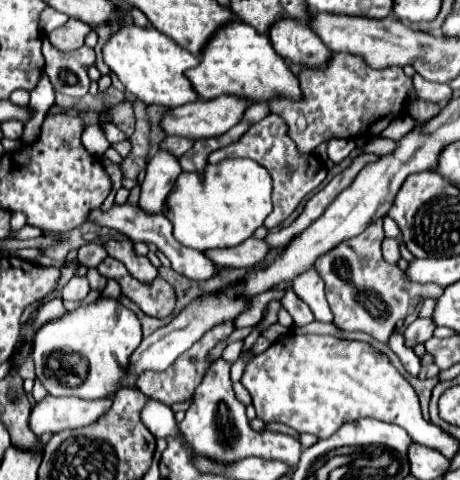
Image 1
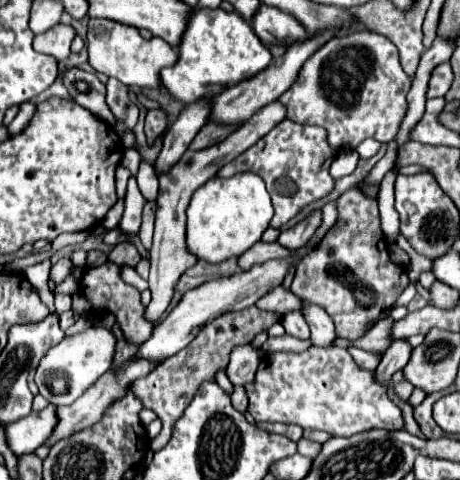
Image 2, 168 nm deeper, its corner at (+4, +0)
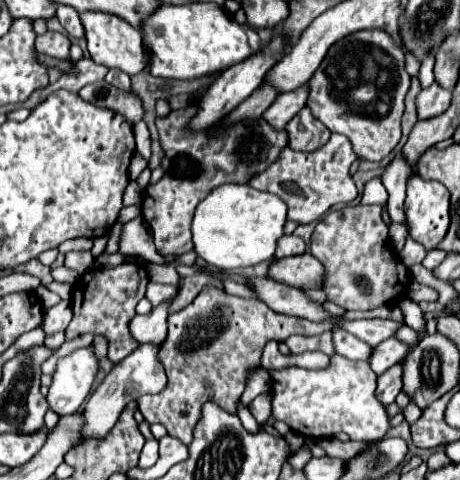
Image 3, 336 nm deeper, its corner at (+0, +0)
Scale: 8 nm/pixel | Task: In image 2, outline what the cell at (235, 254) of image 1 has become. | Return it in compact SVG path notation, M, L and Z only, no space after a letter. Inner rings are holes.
M256 243L254 247L248 249L248 253L244 253L240 259L238 259L238 265L248 271L250 267L254 265L262 265L264 261L270 261L270 259L284 259L288 257L290 251L284 249L280 243Z

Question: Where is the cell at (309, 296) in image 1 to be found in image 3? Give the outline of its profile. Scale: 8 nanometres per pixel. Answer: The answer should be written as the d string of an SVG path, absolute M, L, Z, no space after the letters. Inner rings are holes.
M336 327L332 329L332 343L334 343L334 351L346 359L352 361L366 361L372 347L364 345L364 341L360 341L358 337L354 337L352 333Z

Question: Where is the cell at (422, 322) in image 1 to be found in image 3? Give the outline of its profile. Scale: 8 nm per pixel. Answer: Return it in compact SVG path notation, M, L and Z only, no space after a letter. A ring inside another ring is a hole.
M396 363L390 369L386 369L382 375L378 375L376 397L384 405L390 405L400 393L400 389L402 389L402 363Z

